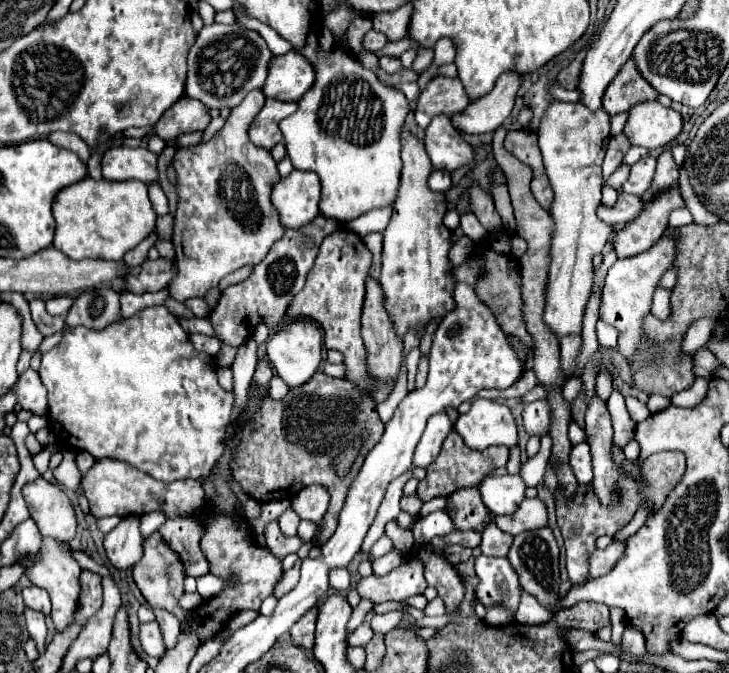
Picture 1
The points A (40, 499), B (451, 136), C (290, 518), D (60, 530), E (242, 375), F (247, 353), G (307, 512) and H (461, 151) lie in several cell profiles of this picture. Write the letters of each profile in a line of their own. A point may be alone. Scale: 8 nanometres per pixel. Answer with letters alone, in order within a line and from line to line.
A D
B H
C
E F
G

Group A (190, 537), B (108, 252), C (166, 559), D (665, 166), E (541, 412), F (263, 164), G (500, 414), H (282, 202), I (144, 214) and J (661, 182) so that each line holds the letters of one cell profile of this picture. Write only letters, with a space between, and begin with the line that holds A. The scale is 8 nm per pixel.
A
B I
C
D J
E
F
G
H

